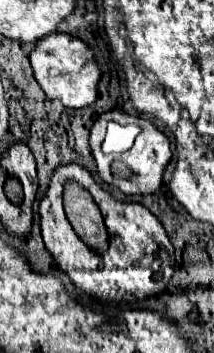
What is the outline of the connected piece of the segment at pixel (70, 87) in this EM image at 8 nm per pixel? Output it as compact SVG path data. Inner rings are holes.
M57 32L43 36L41 40L35 42L29 60L35 72L35 80L39 82L49 100L59 100L67 108L85 108L95 102L101 70L93 60L93 52L83 40Z

